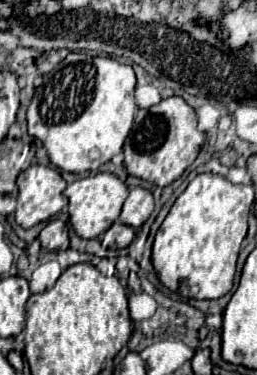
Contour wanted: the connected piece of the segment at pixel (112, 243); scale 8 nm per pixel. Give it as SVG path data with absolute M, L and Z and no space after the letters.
M115 222L103 236L103 248L109 248L109 250L121 250L121 248L127 248L131 244L131 240L135 238L135 230L127 224L121 224L121 222Z

